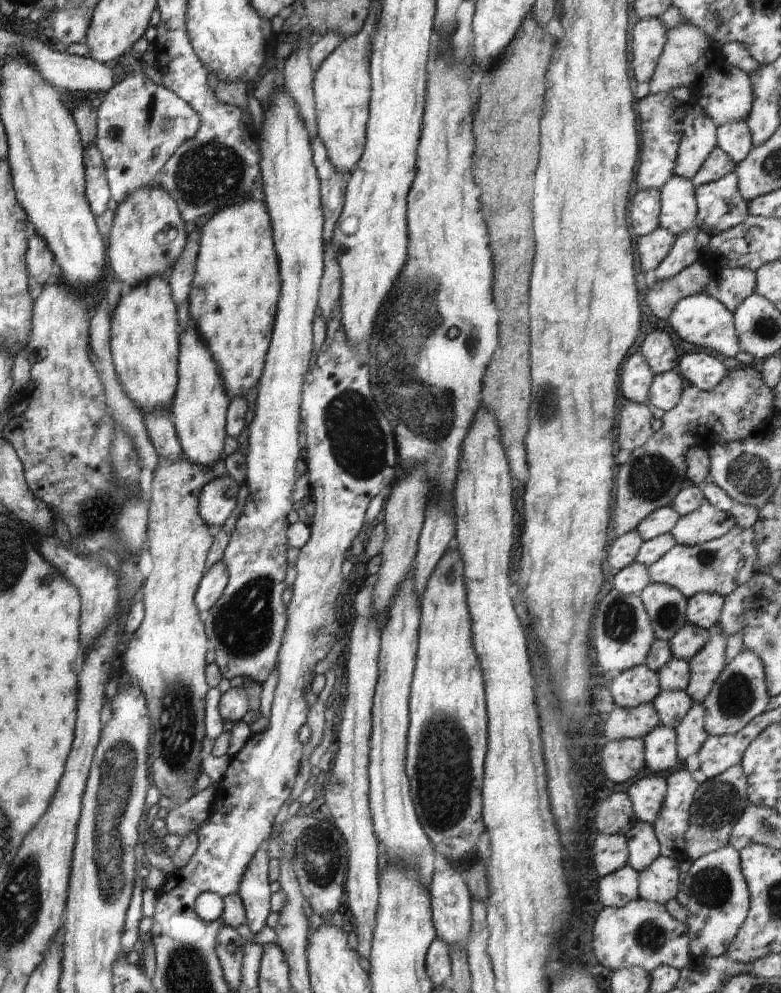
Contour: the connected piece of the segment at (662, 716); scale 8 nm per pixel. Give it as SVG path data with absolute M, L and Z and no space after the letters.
M668 690L660 691L660 694L653 700L658 713L660 724L675 728L679 722L688 714L694 702L686 691Z

